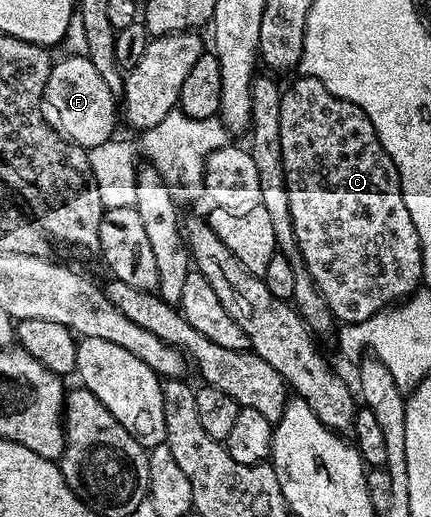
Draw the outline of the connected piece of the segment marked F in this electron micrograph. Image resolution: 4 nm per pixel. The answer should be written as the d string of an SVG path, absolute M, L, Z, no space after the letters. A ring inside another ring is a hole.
M66 54L65 59L58 58L51 69L51 77L47 77L45 86L44 106L47 108L47 115L50 120L55 121L56 130L60 131L65 138L77 143L83 148L98 147L110 142L114 138L113 130L119 121L119 103L113 97L111 90L103 81L102 74L95 69L86 56Z

